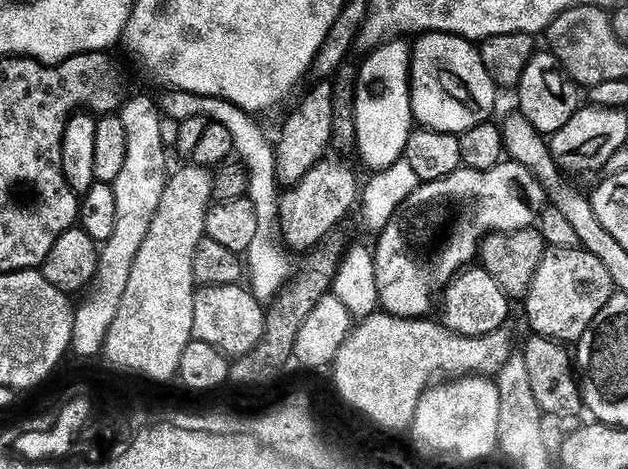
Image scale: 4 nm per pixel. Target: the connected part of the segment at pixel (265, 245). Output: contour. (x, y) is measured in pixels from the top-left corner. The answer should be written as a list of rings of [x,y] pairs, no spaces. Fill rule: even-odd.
[[[167,92],[161,98],[161,110],[168,118],[175,118],[184,122],[186,118],[201,116],[212,122],[225,124],[233,136],[235,154],[241,159],[242,165],[247,168],[248,198],[257,210],[256,239],[250,244],[246,255],[247,272],[252,293],[259,301],[267,302],[285,284],[291,272],[291,264],[279,248],[277,242],[281,240],[281,182],[278,164],[276,162],[276,147],[273,142],[263,135],[263,130],[254,122],[252,115],[224,98],[204,98],[201,94],[188,94],[186,92]],[[279,183],[279,184],[278,184]],[[280,216],[280,220],[279,220]]]

